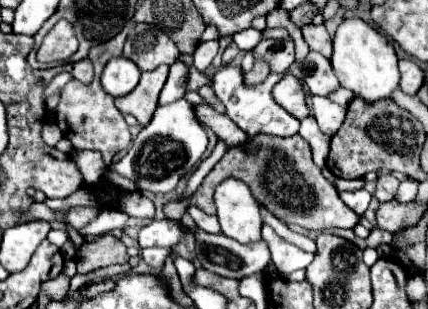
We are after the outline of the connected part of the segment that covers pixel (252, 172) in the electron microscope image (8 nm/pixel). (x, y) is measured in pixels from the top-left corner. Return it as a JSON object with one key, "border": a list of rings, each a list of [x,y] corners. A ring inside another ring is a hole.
{"border":[[[256,135],[248,141],[246,147],[232,147],[226,151],[226,155],[218,161],[218,165],[206,175],[204,183],[198,187],[198,191],[188,201],[172,201],[164,207],[164,213],[168,219],[180,219],[184,213],[184,207],[196,205],[206,215],[216,215],[214,207],[214,189],[220,181],[234,177],[244,181],[258,203],[262,203],[270,213],[274,213],[280,221],[290,225],[300,225],[304,229],[354,229],[360,221],[360,217],[344,205],[344,201],[338,197],[338,191],[322,177],[320,169],[312,161],[312,151],[308,141],[304,141],[300,135],[292,137],[272,137],[272,135]]]}

